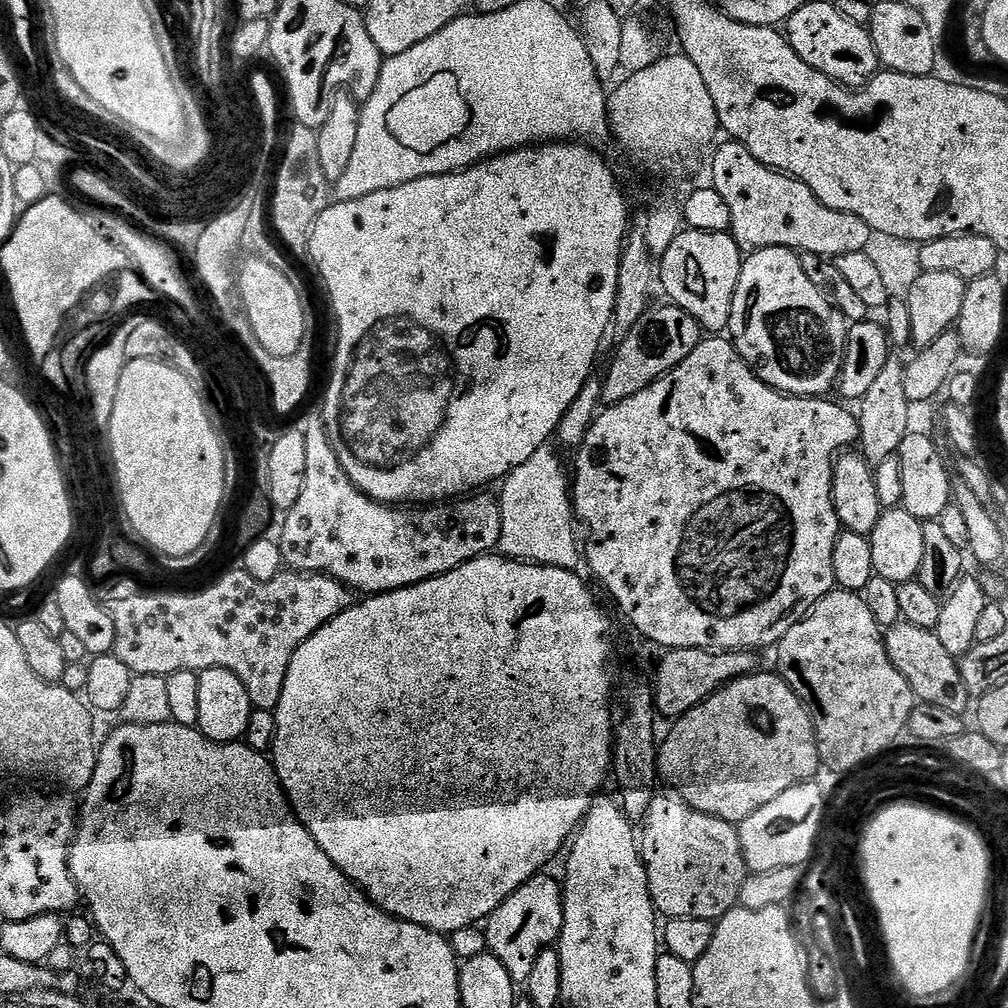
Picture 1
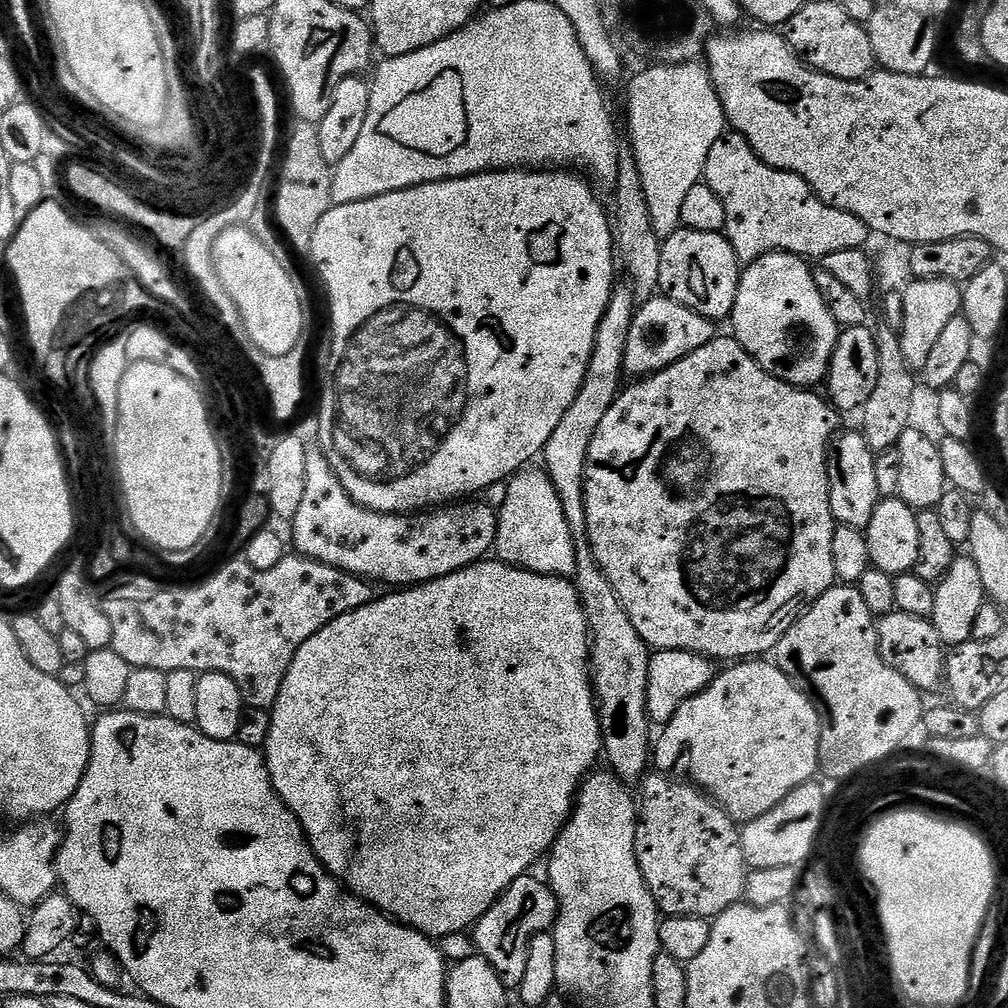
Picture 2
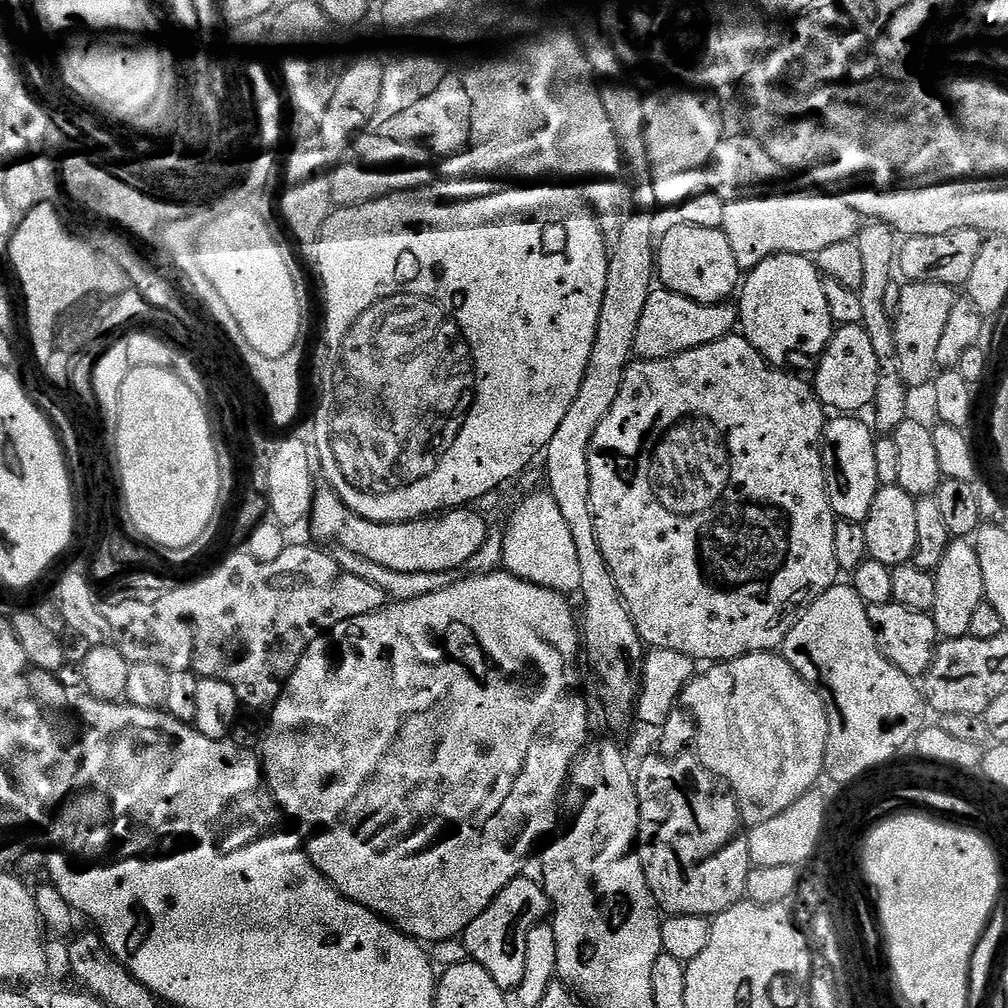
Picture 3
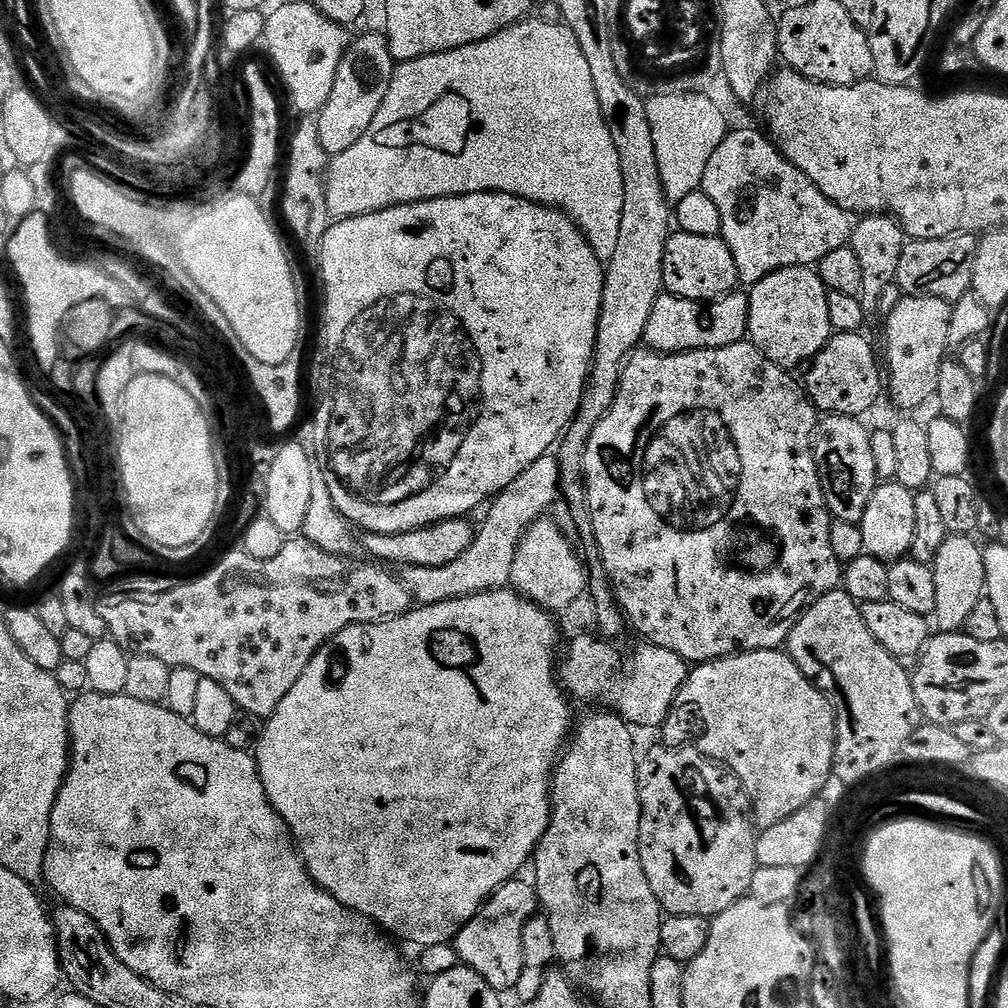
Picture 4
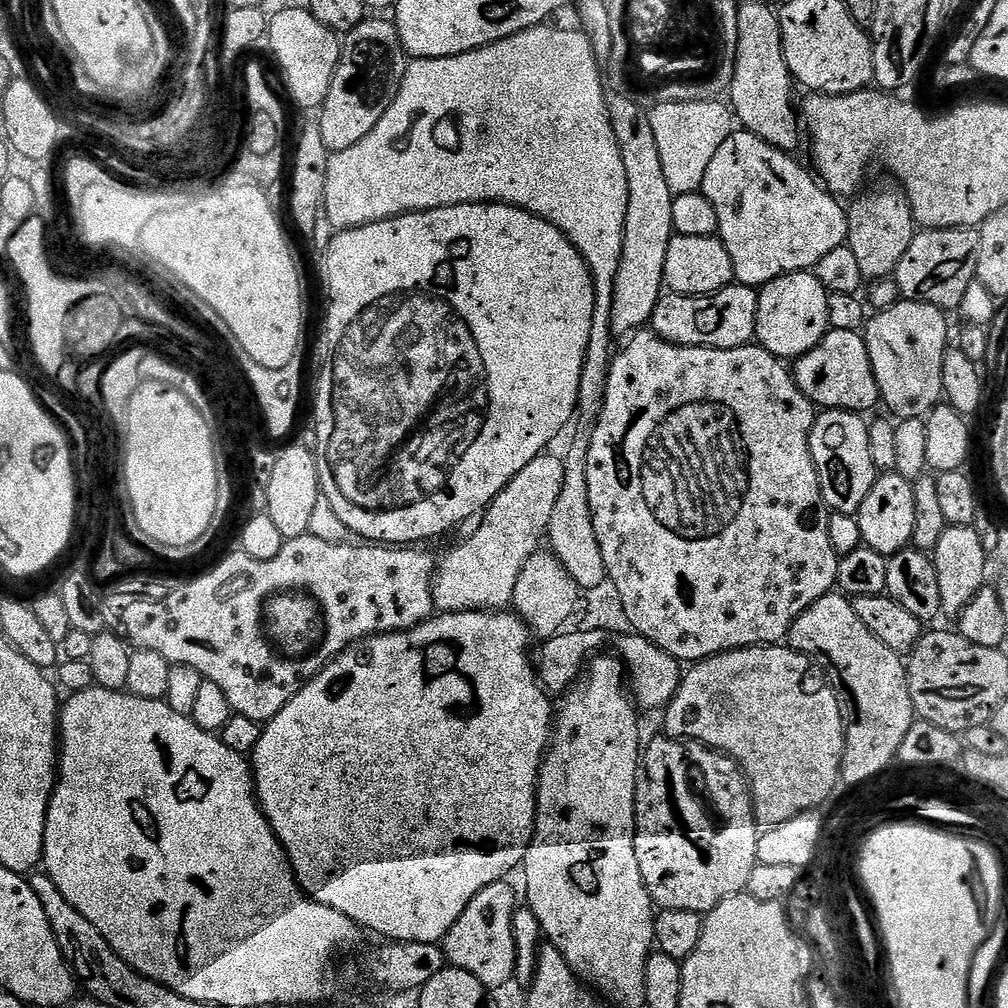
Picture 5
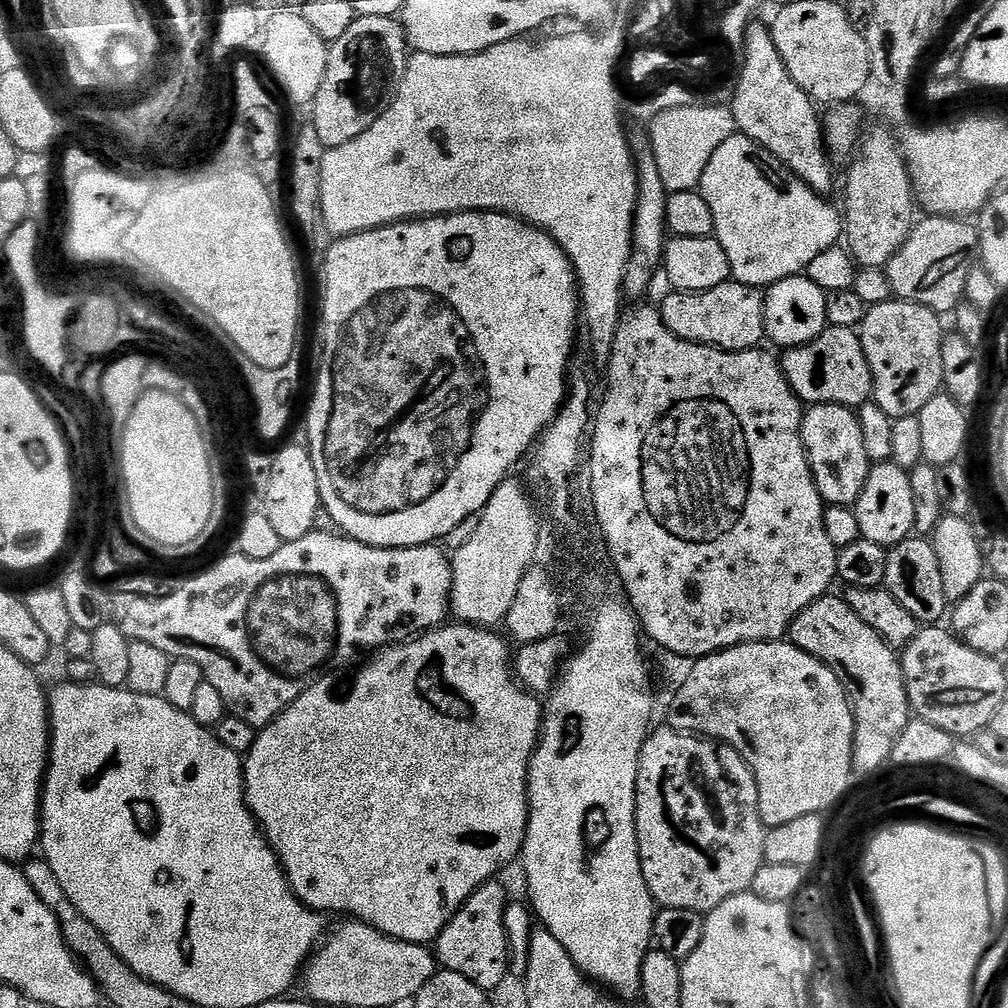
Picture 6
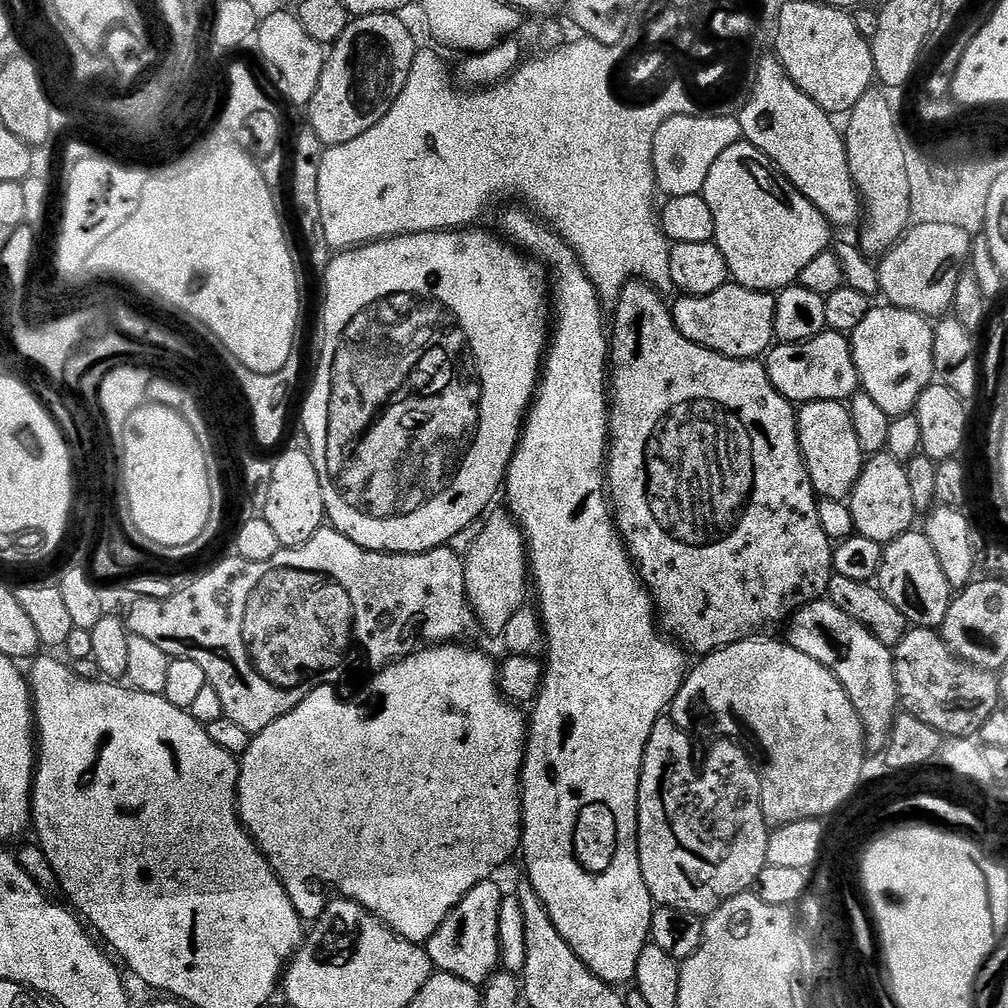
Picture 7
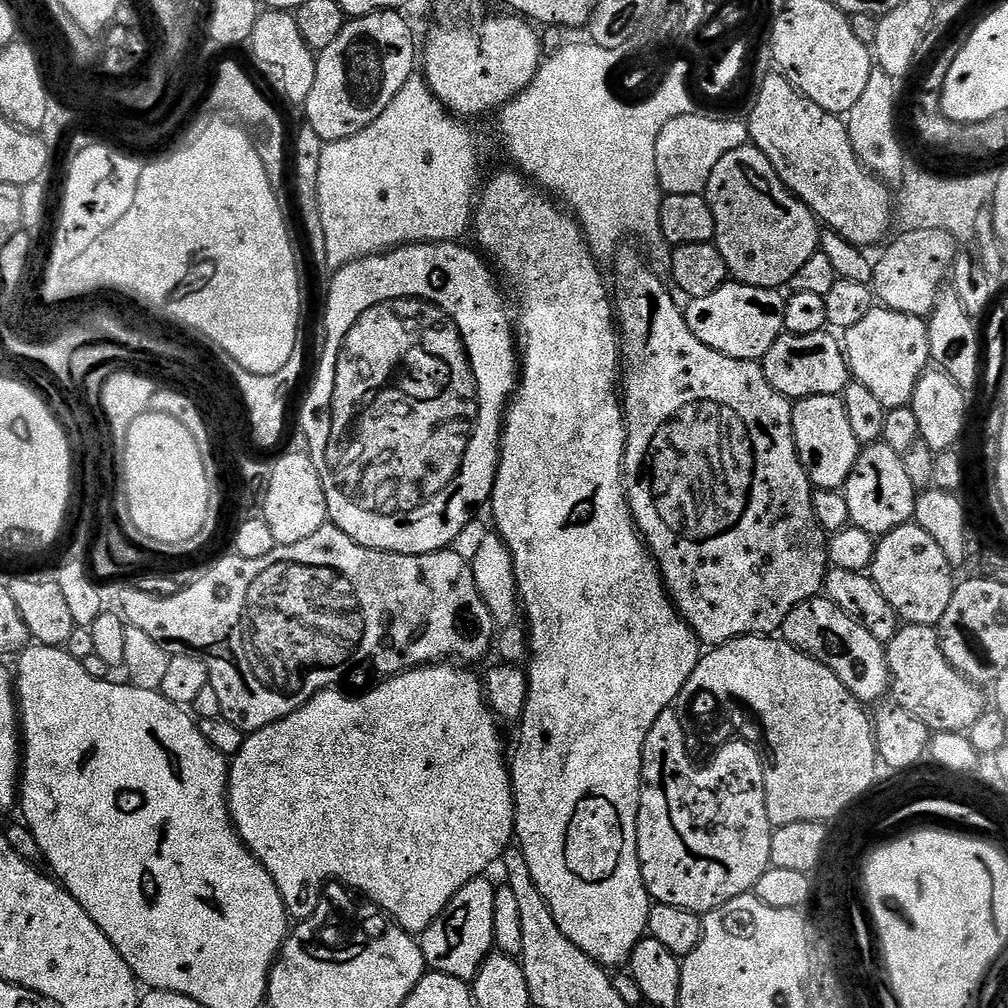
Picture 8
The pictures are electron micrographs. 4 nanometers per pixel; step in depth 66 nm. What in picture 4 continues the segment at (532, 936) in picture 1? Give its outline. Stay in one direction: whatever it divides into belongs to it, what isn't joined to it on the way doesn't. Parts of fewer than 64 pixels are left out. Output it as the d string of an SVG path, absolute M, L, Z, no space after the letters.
M524 878L508 880L484 901L478 914L474 914L456 935L454 947L460 964L486 978L494 991L511 993L522 974L522 926L537 912L535 887L529 881L527 884Z

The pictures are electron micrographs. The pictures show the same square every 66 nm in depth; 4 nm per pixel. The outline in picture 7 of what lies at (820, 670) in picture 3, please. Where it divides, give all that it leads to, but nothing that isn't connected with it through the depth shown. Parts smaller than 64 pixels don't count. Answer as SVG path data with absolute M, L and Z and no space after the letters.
M827 598L812 600L802 605L799 610L792 613L786 624L787 628L788 645L794 650L802 650L802 654L810 654L814 662L822 662L826 670L836 675L850 702L854 702L854 710L858 710L862 726L872 735L872 744L882 746L887 743L900 704L894 674L893 649L878 642L878 638L874 638L874 634L870 634L870 630L866 630L862 622L850 618L846 610L838 610L838 606L834 606L834 602Z

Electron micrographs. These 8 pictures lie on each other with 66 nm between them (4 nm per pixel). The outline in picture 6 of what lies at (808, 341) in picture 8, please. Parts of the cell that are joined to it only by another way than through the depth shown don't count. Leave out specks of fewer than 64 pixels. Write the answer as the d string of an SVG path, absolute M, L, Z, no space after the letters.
M825 328L814 342L787 349L782 356L782 367L794 394L805 405L837 404L859 410L872 400L872 375L856 328Z

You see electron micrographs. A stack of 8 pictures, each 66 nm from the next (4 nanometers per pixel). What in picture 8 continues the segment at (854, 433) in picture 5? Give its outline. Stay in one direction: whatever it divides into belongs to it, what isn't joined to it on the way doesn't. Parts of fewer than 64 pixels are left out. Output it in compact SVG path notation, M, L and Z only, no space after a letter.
M811 396L795 401L792 405L792 429L798 458L813 489L825 492L843 489L862 451L858 438L854 438L854 429L850 427L843 399L840 396Z

